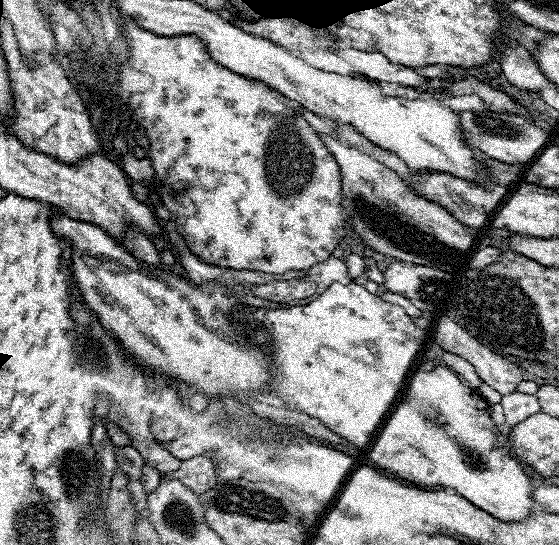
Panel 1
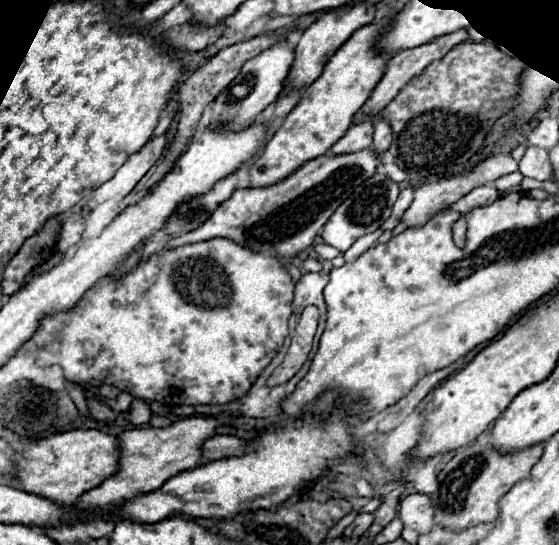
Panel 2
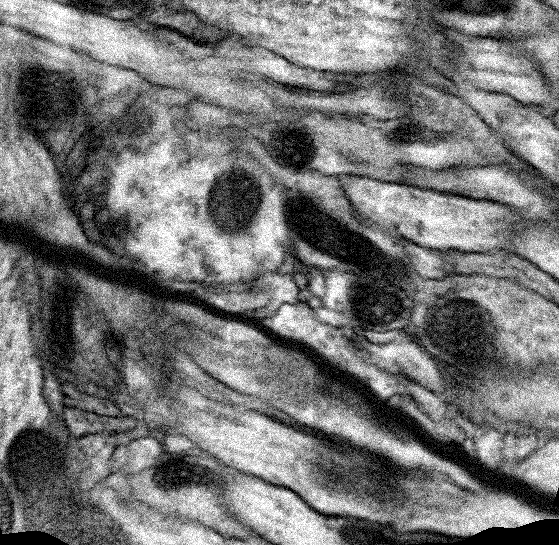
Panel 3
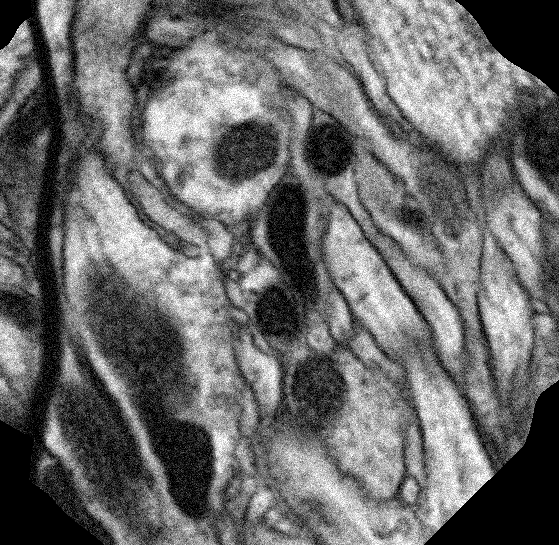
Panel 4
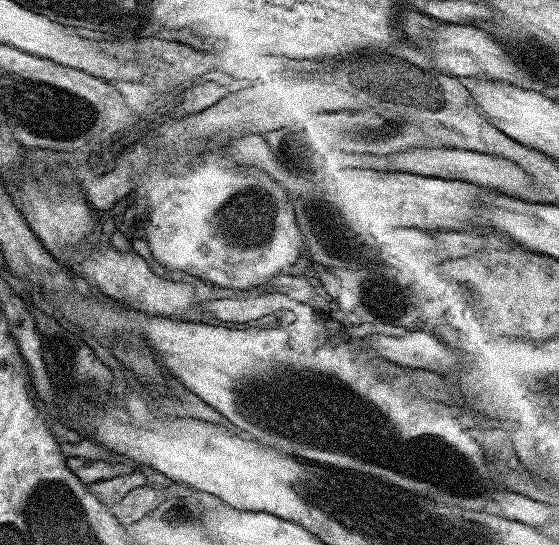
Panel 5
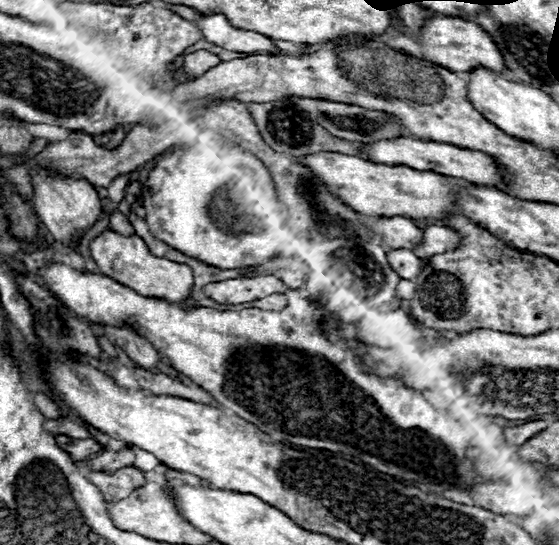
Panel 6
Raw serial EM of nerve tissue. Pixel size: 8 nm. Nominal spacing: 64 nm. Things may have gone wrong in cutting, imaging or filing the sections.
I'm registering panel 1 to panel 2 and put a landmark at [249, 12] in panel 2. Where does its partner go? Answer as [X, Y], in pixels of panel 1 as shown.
[557, 98]

